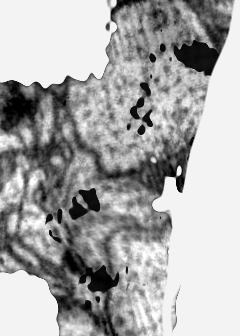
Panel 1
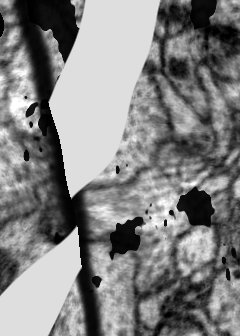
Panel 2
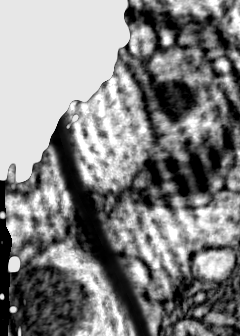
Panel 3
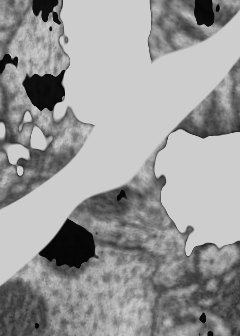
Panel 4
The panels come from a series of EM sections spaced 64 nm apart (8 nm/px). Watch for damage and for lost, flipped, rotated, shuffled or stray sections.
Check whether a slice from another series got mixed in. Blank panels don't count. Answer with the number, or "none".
none

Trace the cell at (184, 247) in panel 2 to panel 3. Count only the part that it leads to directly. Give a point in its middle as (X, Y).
(214, 266)

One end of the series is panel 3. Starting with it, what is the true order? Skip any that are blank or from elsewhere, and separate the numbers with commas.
3, 4, 2, 1

